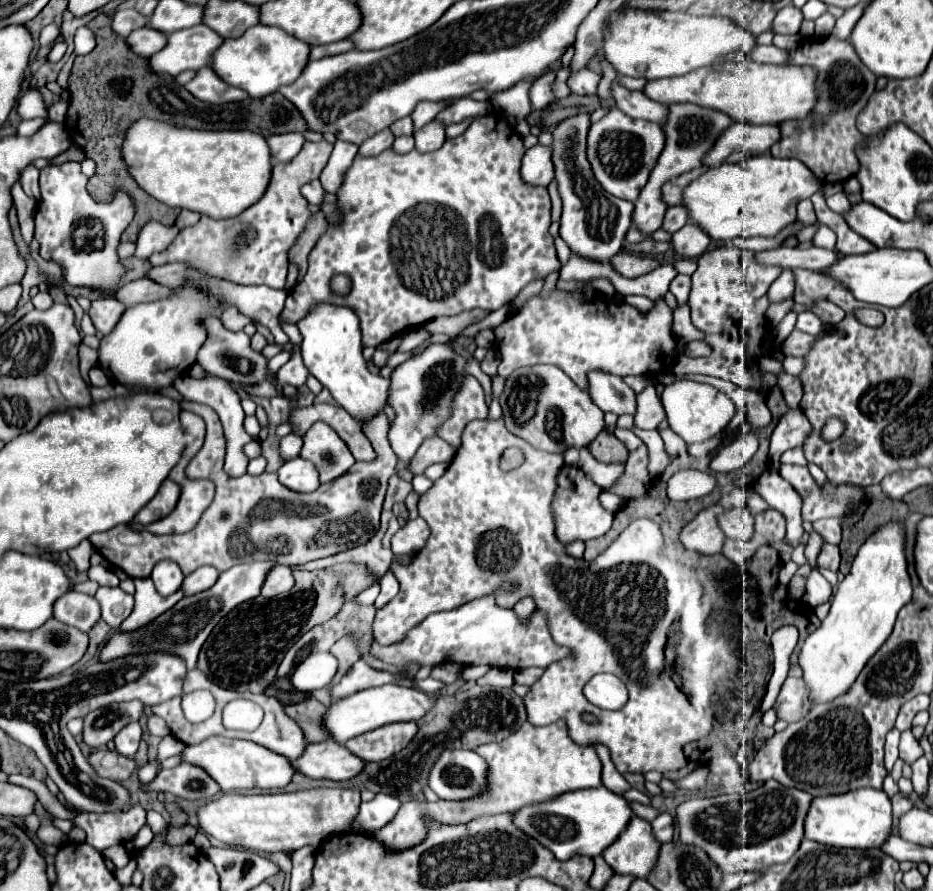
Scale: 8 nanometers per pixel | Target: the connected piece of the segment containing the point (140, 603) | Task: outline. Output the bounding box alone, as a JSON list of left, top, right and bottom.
[119,578,183,630]

